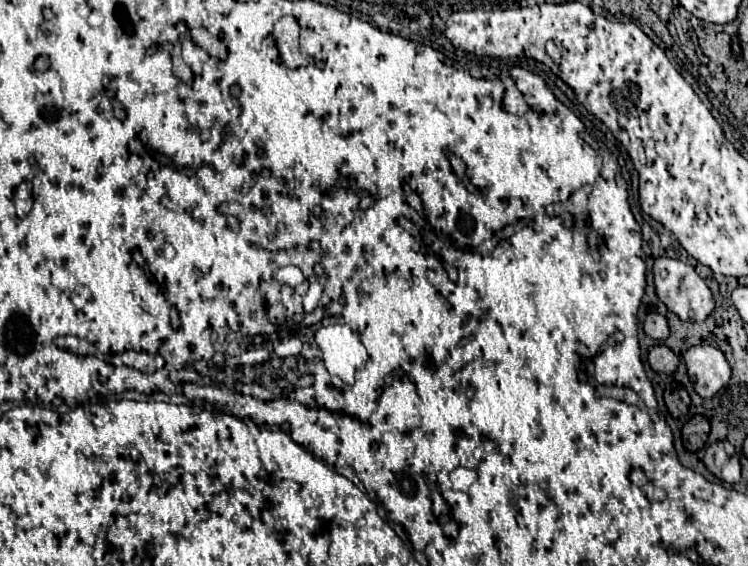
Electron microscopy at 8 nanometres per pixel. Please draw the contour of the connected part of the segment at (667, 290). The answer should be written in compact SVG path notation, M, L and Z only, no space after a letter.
M660 257L654 261L654 283L656 283L656 295L658 299L672 311L676 313L682 321L704 321L716 307L714 297L710 287L704 283L704 279L694 271L694 267L678 261L678 259L668 259Z

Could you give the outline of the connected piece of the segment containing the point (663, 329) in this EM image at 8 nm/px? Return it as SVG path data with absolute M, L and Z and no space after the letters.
M648 313L646 321L644 321L644 331L646 331L648 337L658 339L658 341L664 341L664 339L670 335L668 321L666 321L666 317L660 315L660 313Z

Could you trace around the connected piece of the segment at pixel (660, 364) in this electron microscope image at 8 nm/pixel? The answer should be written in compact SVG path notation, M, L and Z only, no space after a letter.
M654 345L648 353L648 363L656 373L672 375L678 369L678 357L666 345Z

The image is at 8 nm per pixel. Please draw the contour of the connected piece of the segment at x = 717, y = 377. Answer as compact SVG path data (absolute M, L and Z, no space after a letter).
M712 345L690 347L684 355L688 375L694 383L694 389L700 397L710 399L716 395L732 375L732 369L724 357L724 353Z

